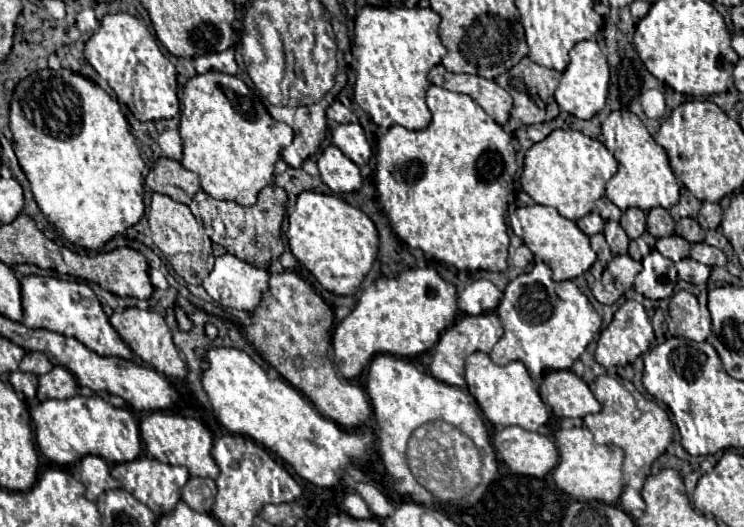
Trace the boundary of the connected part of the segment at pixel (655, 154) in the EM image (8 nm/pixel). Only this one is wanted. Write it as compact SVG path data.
M630 110L610 112L602 122L598 139L612 152L612 156L618 162L618 172L606 184L606 198L612 198L612 202L616 202L620 210L628 208L652 210L658 206L668 210L674 204L678 204L680 186L668 164L668 156L664 148L654 142L654 138L648 134L646 126L640 122L636 114L632 114Z

